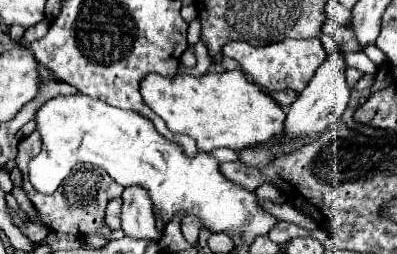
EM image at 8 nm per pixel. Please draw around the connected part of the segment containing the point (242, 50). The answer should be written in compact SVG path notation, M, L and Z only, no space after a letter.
M312 37L312 39L286 39L286 41L270 43L264 47L252 47L246 41L232 41L222 47L222 55L236 59L242 65L242 69L252 75L256 85L270 89L270 91L272 89L276 89L276 91L278 89L302 91L310 83L316 69L320 67L320 61L326 59L326 51L324 51L320 39L316 39L316 37Z

